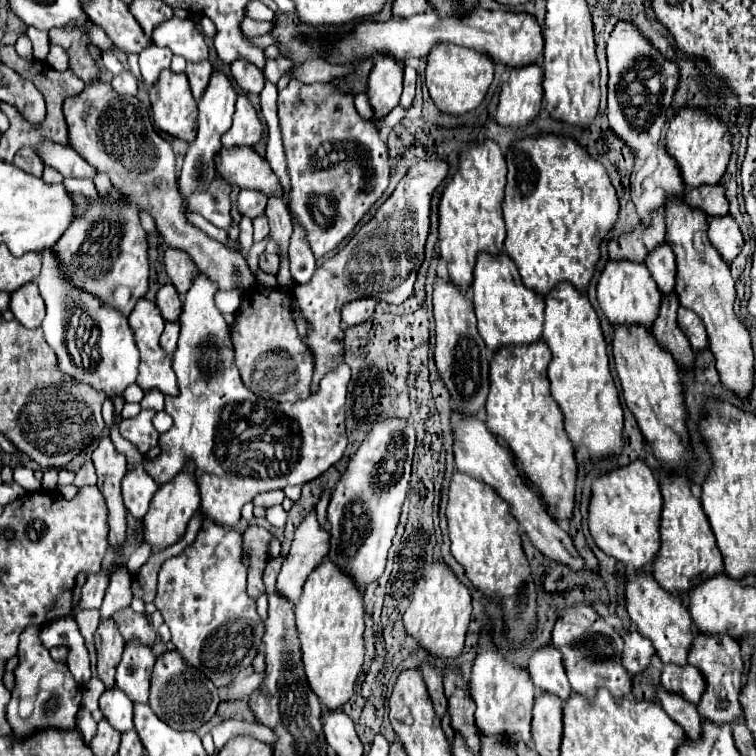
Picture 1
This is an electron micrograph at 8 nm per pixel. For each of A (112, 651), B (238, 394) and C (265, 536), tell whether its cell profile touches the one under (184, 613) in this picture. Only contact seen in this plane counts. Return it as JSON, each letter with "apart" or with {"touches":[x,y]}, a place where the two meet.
{"A":"apart","B":{"touches":[219,523]},"C":{"touches":[246,569]}}

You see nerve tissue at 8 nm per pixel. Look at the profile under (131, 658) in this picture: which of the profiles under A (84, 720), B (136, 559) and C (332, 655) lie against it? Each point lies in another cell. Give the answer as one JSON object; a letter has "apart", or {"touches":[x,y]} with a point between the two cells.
{"A":"apart","B":"apart","C":"apart"}

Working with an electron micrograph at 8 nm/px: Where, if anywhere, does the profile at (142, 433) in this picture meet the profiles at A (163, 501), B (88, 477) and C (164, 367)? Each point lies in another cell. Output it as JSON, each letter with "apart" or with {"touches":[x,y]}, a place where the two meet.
{"A":"apart","B":"apart","C":"apart"}

